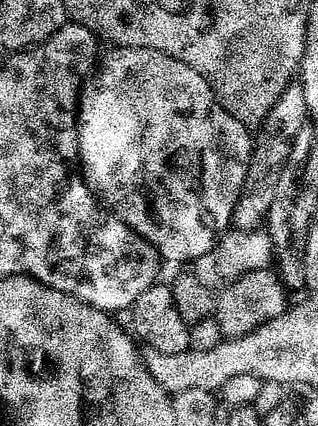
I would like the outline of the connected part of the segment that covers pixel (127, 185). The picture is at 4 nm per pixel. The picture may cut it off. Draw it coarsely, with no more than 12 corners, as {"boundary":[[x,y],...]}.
{"boundary":[[116,47],[78,108],[82,176],[159,253],[214,244],[234,124],[198,71]]}

